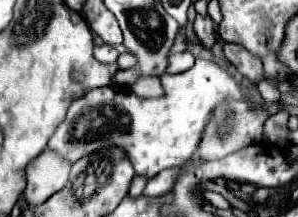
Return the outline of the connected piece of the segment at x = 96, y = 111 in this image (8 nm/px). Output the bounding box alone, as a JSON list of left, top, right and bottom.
[48,60,244,178]

